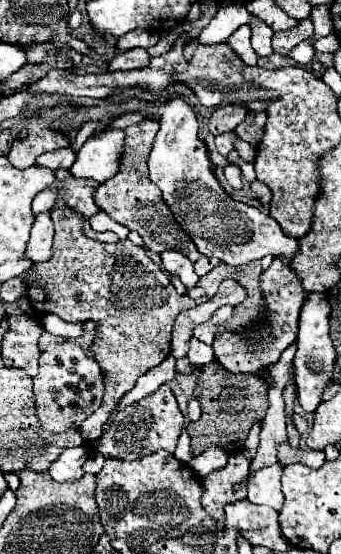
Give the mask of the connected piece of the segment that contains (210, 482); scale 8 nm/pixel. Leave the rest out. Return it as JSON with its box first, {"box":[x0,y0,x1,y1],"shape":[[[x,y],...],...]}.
{"box":[200,454,248,528],"shape":[[[234,454],[224,468],[200,478],[204,510],[216,520],[218,528],[224,528],[224,506],[246,498],[246,488],[238,488],[238,484],[248,478],[248,468],[248,458],[244,454]]]}

